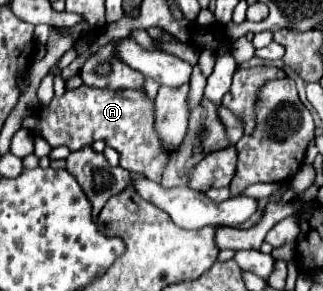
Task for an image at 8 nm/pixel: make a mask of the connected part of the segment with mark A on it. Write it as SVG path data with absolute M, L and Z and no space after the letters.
M82 85L67 90L63 97L53 97L47 107L39 107L27 115L21 127L39 131L41 137L51 145L65 145L69 151L79 151L95 141L105 141L119 153L119 165L131 173L143 173L147 179L161 183L163 169L173 151L163 149L163 141L155 131L155 105L139 89L100 89Z

